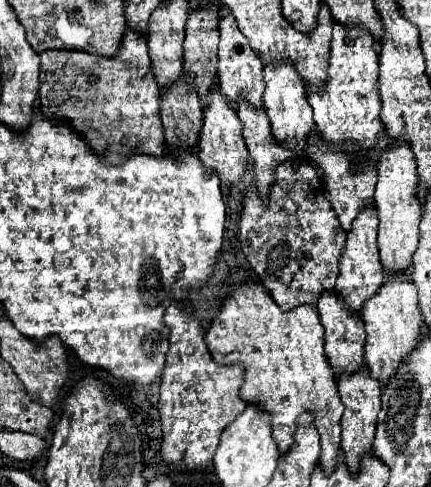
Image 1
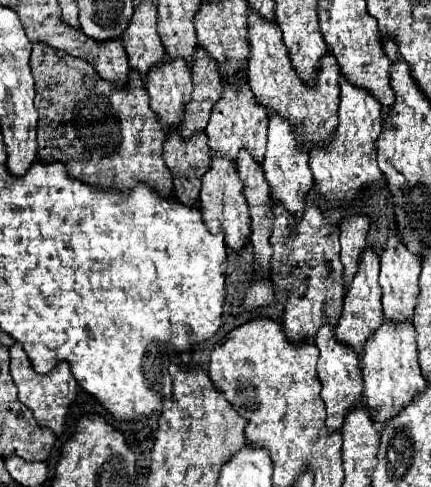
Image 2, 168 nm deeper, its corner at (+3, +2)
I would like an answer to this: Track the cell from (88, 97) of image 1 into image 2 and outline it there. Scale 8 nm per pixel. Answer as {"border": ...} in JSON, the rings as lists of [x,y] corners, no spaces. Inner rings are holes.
{"border":[[[33,43],[29,65],[35,77],[35,109],[39,113],[37,143],[41,163],[61,161],[65,163],[67,175],[101,189],[117,189],[121,193],[129,193],[137,183],[145,183],[153,187],[161,197],[173,195],[173,179],[163,161],[163,143],[167,133],[161,129],[157,115],[149,107],[149,95],[137,71],[131,71],[129,85],[125,89],[115,89],[103,81],[85,59],[69,55],[63,59],[63,51],[57,51],[47,43]]]}

